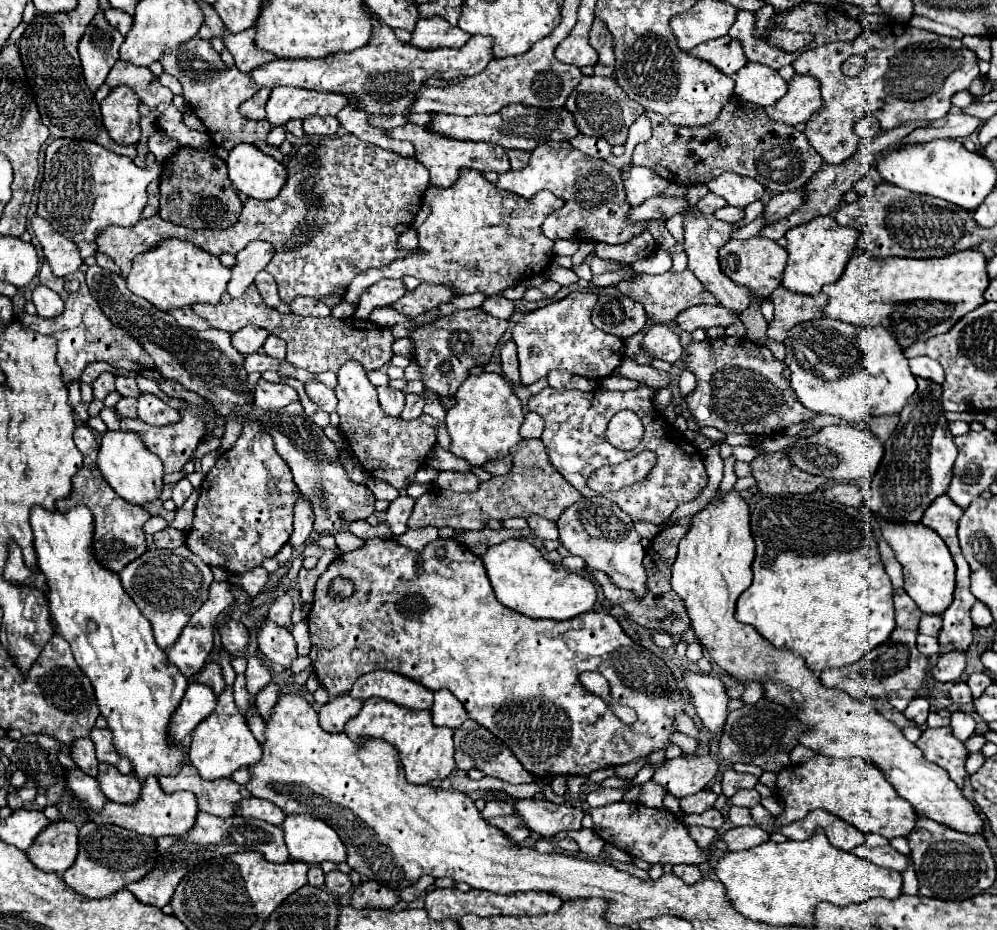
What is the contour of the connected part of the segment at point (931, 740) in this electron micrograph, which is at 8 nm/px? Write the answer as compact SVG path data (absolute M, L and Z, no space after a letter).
M940 726L940 728L926 728L922 736L916 740L916 746L924 752L924 756L930 762L936 762L942 766L958 786L962 786L964 780L964 762L968 758L968 750L964 742L960 742L952 734L952 726Z

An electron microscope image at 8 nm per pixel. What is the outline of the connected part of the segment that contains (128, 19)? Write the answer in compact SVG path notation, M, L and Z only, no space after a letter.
M108 8L108 10L104 10L104 16L106 16L108 22L110 22L112 26L116 26L122 34L126 34L126 32L130 30L132 22L134 22L134 18L132 18L128 12L124 12L124 10L116 10L116 8Z

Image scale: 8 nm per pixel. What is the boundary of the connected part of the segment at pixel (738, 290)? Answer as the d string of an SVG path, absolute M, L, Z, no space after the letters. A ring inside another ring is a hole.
M684 216L684 218L686 218L686 222L684 222L684 230L686 230L684 252L688 256L688 268L706 286L706 290L712 292L724 306L728 306L730 310L744 312L748 308L748 304L750 304L748 288L742 288L742 286L734 284L718 268L718 248L722 248L732 238L734 226L728 224L728 222L720 222L714 216L708 216L708 218L688 218L688 216Z

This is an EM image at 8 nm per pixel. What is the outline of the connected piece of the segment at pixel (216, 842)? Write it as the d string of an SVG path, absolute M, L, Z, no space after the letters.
M200 814L196 818L196 826L184 834L184 838L158 838L160 846L160 868L152 870L144 882L132 882L128 890L144 904L152 904L162 908L172 898L172 888L180 882L180 878L204 858L212 856L226 856L234 852L246 852L246 850L258 850L262 852L270 862L286 862L290 860L286 844L284 844L284 830L280 826L256 820L256 818L244 818L244 816L232 816L232 818L218 818L212 814Z

